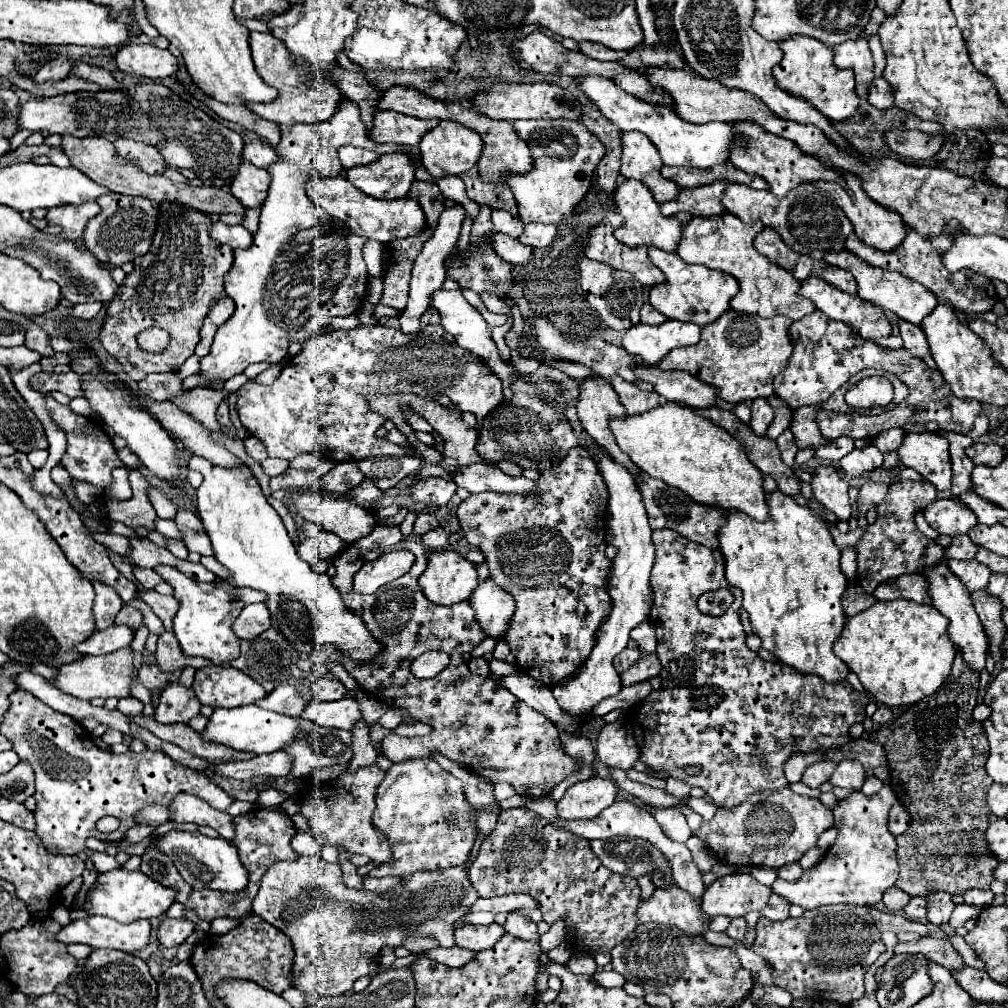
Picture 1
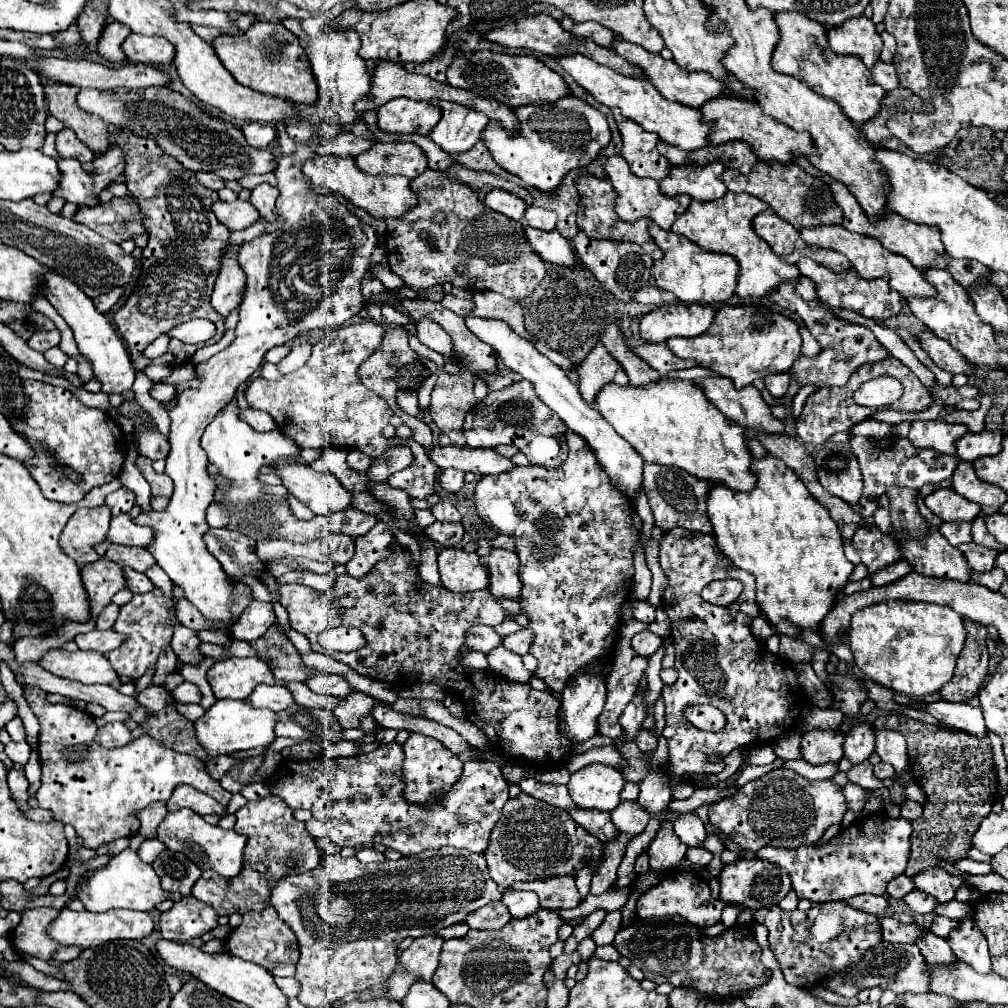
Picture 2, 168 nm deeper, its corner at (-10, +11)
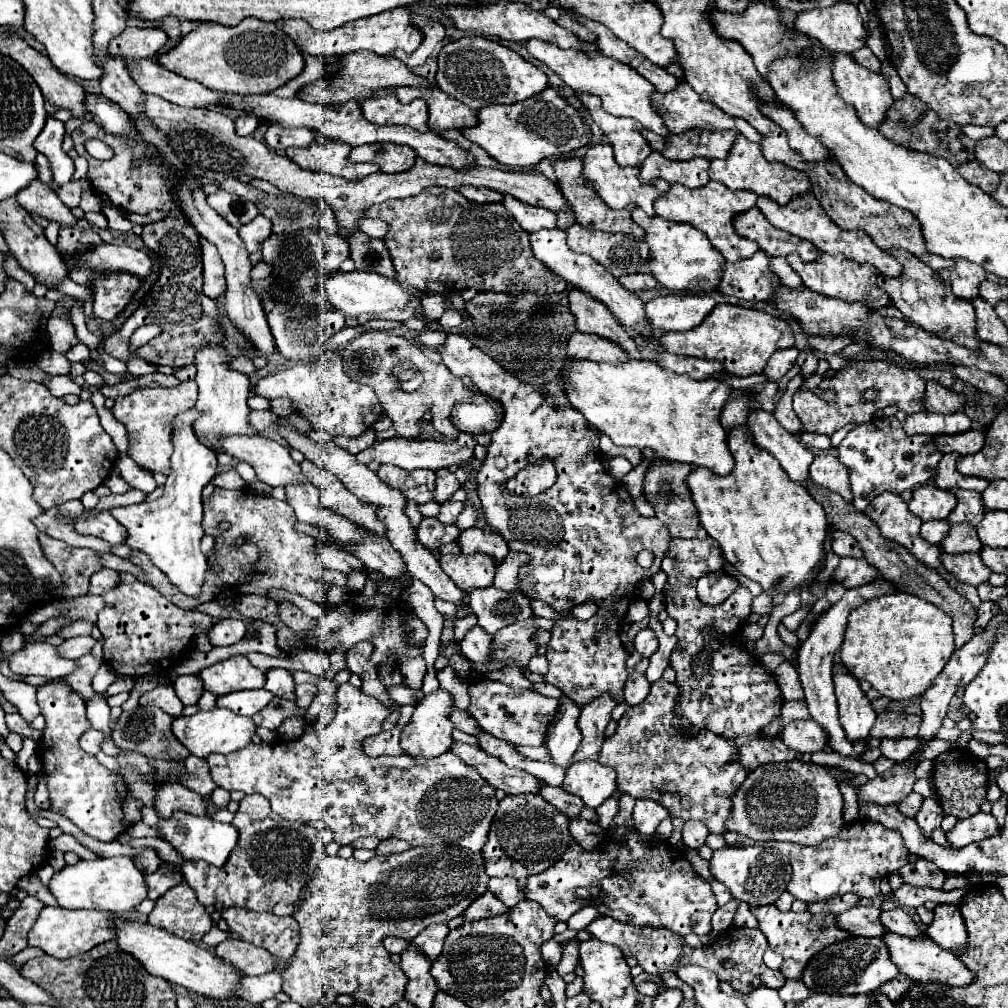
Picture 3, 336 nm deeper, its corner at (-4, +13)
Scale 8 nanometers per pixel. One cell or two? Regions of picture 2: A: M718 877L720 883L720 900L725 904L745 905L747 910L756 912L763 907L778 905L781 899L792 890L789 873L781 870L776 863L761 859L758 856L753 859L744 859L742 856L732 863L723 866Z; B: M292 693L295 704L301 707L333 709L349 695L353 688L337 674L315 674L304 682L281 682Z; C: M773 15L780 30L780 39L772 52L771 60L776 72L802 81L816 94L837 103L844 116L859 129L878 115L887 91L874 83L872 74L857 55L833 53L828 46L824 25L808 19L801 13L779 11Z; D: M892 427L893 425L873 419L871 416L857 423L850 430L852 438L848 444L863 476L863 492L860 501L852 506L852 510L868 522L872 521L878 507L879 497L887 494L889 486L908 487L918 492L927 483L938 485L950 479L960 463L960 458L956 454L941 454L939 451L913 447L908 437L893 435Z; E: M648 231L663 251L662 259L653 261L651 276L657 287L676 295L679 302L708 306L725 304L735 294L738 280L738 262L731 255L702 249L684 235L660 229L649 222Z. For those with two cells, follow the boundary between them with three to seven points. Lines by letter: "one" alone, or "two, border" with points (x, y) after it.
A: one
B: two, border (303, 683), (320, 694), (341, 698)
C: one
D: two, border (891, 434), (882, 438), (861, 435), (852, 436)
E: one

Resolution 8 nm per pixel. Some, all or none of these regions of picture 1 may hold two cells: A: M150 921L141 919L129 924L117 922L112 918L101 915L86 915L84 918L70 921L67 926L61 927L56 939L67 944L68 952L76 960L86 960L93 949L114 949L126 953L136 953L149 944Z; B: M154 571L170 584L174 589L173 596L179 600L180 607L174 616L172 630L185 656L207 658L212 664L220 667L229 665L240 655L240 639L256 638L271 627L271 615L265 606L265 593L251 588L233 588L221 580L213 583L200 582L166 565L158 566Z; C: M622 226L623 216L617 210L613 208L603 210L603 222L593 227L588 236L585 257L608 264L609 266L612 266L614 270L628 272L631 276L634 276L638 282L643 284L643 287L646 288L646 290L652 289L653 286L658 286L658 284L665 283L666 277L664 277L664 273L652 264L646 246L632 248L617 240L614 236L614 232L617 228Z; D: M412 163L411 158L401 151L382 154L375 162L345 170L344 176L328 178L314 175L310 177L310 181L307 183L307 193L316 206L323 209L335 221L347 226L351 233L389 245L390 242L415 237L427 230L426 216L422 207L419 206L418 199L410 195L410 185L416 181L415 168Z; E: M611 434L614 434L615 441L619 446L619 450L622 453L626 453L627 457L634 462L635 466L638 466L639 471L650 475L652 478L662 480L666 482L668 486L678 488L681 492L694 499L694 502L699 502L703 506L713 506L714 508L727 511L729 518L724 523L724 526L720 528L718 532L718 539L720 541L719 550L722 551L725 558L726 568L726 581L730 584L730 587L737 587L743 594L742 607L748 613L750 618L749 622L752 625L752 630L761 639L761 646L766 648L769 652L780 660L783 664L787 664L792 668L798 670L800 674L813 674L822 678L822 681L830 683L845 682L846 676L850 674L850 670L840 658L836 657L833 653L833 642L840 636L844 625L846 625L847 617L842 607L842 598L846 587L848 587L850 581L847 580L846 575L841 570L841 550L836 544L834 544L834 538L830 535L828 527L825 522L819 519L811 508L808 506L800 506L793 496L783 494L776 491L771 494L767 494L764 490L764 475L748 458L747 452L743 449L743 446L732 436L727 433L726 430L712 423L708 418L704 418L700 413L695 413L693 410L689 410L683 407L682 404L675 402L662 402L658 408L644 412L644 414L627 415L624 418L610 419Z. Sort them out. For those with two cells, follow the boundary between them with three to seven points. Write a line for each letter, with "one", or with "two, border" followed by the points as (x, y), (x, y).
A: two, border (67, 945), (70, 943), (86, 943), (93, 948)
B: two, border (264, 603), (262, 601), (250, 603), (237, 615), (233, 621), (232, 628), (239, 639)
C: one
D: two, border (344, 175), (362, 192), (373, 197), (393, 199), (409, 194)
E: two, border (769, 494), (766, 497), (770, 514), (768, 520), (758, 521), (743, 511), (727, 511)

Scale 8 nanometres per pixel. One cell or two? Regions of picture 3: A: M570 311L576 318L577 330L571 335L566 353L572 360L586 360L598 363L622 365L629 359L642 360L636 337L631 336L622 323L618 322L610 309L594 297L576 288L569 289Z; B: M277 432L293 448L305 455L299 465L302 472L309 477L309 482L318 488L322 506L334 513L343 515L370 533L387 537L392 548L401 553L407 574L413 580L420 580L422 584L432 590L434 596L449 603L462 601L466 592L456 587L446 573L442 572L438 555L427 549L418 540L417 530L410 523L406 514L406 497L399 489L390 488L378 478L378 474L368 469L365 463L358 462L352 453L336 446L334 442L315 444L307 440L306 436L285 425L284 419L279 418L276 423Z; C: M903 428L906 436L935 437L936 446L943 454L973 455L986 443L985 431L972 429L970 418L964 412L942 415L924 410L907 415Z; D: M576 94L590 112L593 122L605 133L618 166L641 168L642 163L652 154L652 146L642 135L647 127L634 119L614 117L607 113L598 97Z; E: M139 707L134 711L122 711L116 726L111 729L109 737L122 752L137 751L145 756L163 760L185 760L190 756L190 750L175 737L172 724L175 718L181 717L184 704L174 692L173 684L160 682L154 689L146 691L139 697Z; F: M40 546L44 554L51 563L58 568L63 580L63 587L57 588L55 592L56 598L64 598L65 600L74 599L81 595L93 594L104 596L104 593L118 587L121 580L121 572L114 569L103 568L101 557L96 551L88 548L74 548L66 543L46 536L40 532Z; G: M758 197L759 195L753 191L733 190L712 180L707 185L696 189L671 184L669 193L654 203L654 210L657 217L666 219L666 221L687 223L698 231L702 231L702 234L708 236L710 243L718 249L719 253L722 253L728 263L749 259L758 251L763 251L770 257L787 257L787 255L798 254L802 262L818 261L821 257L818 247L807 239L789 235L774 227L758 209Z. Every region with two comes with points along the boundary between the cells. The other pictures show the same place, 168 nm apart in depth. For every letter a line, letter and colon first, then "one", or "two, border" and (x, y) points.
A: two, border (576, 330), (594, 333), (611, 340), (629, 358)
B: two, border (305, 458), (331, 472), (363, 502), (371, 504), (376, 517), (385, 527), (385, 536)
C: two, border (970, 428), (955, 435), (938, 435), (935, 438)
D: one
E: two, border (139, 706), (158, 706), (174, 718)
F: two, border (102, 568), (90, 578), (89, 593)
G: two, border (756, 206), (739, 212), (733, 219), (733, 227), (742, 236), (753, 240), (761, 250)

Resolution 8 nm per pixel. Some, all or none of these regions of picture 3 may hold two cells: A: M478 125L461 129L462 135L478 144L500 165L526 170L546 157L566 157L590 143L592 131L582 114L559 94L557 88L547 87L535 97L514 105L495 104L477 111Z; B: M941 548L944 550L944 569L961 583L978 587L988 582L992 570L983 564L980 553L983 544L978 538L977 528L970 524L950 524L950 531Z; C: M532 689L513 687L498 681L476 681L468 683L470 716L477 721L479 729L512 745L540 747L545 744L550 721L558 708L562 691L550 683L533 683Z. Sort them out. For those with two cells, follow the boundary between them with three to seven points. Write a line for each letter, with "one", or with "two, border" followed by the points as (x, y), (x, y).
A: one
B: two, border (944, 552), (976, 552), (978, 554)
C: two, border (532, 688), (544, 695), (558, 699)

